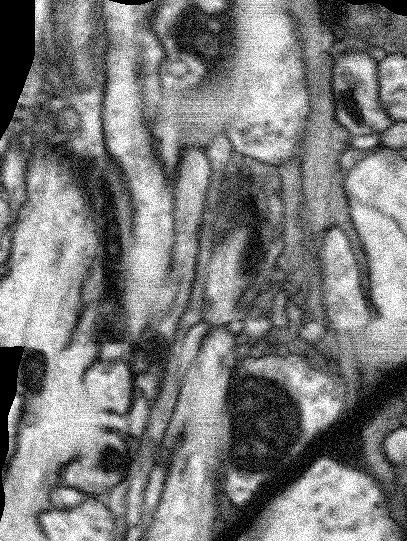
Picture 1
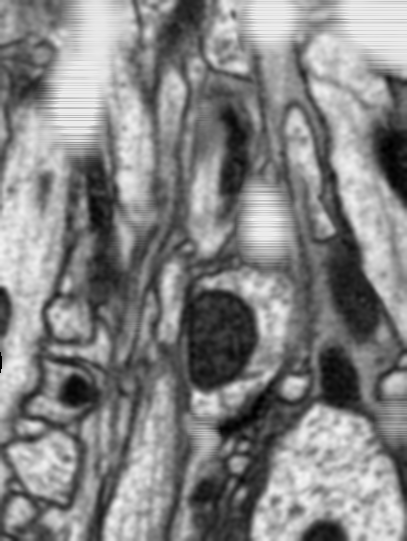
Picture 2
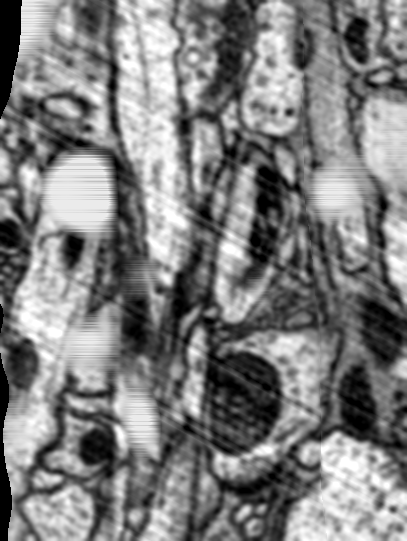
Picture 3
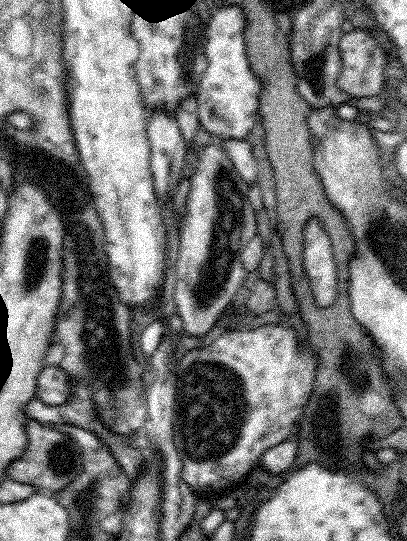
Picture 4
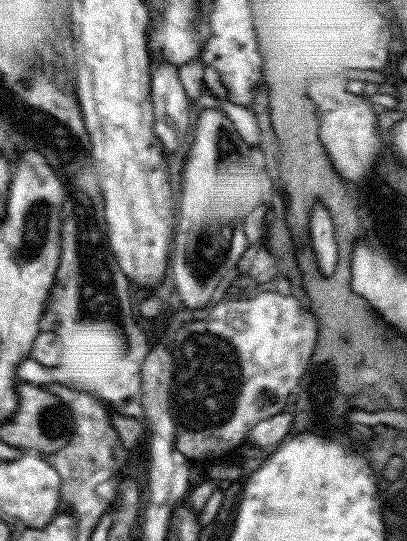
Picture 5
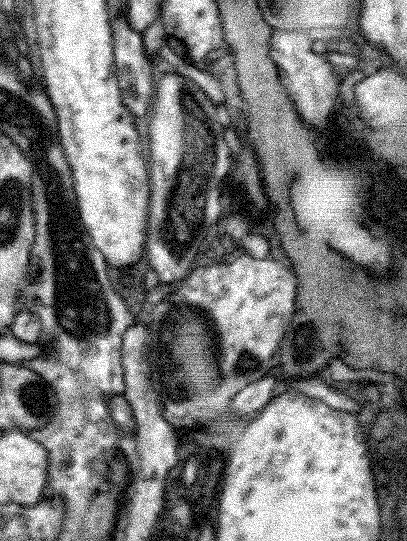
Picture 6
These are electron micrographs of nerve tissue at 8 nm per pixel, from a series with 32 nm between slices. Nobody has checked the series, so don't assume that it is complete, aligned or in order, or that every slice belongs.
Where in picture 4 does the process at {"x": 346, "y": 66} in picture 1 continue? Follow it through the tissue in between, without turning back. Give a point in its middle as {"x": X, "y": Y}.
{"x": 314, "y": 45}

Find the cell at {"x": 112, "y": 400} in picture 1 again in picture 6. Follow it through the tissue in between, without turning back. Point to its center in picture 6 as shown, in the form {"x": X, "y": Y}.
{"x": 26, "y": 326}

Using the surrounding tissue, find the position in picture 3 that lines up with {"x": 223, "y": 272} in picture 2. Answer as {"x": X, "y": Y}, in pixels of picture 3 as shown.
{"x": 249, "y": 335}

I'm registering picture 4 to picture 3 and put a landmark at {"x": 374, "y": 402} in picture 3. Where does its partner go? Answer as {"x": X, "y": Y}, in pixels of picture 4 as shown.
{"x": 346, "y": 440}

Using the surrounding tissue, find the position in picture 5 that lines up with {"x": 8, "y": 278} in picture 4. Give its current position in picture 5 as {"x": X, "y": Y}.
{"x": 8, "y": 241}

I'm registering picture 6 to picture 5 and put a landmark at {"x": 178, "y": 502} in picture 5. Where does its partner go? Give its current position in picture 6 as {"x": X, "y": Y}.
{"x": 167, "y": 473}

